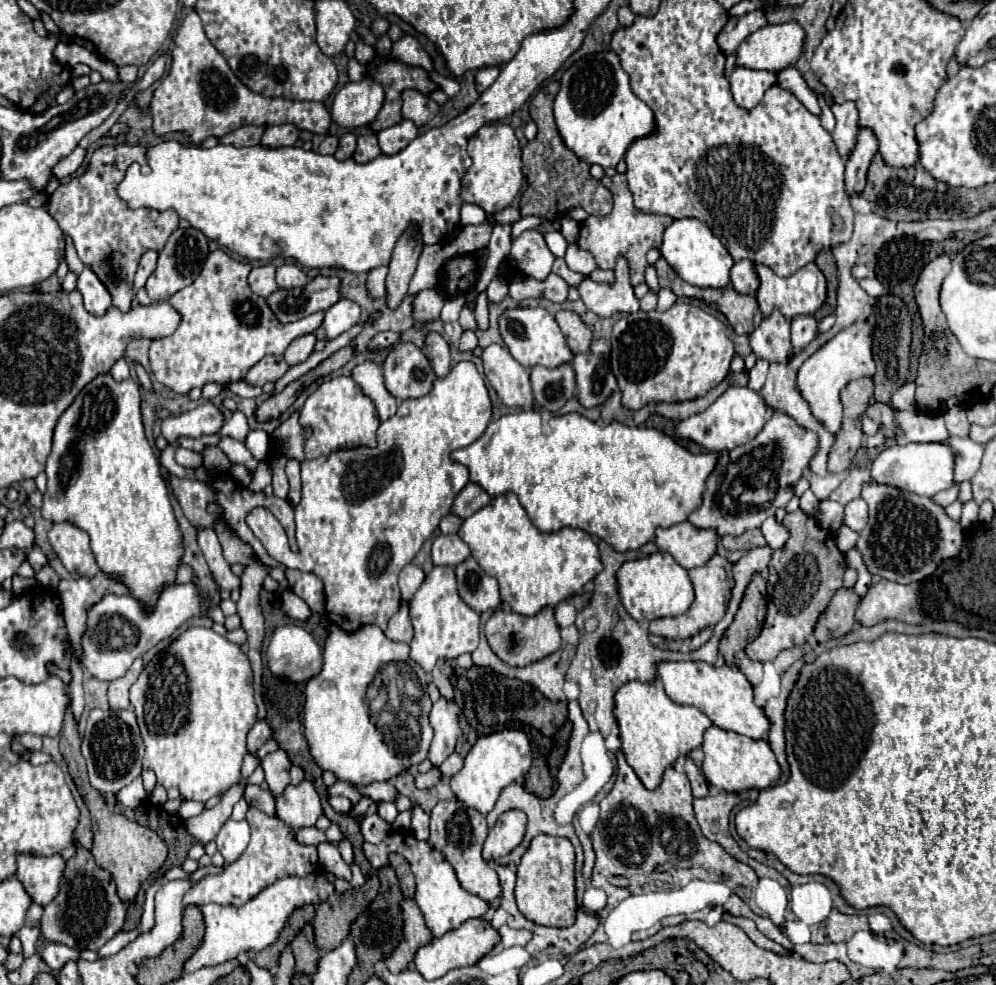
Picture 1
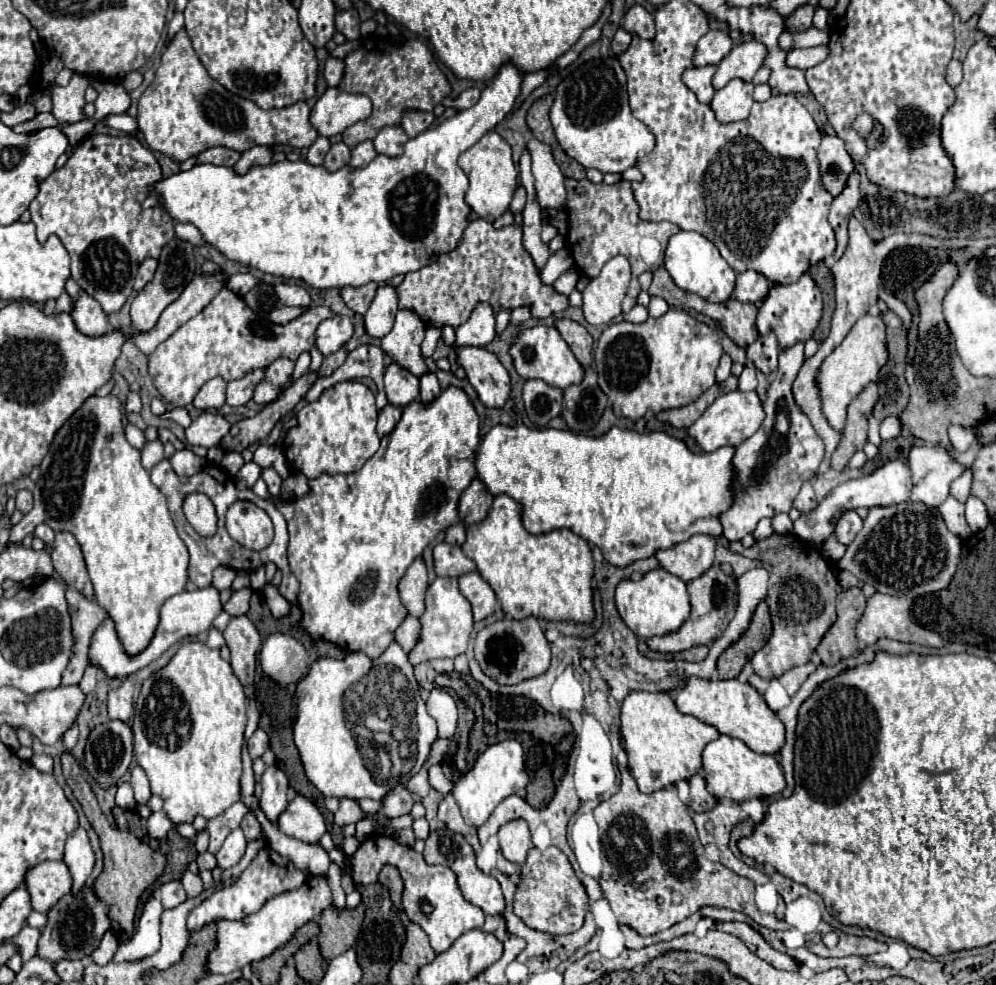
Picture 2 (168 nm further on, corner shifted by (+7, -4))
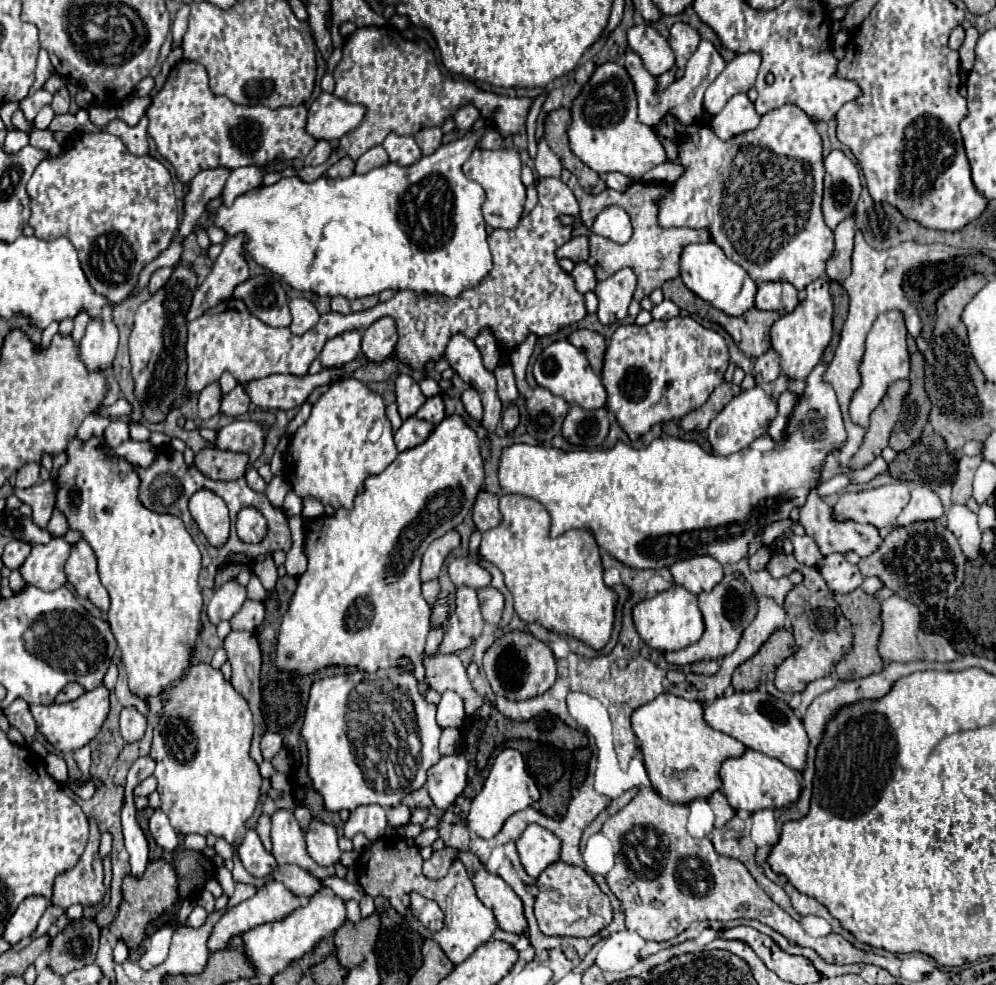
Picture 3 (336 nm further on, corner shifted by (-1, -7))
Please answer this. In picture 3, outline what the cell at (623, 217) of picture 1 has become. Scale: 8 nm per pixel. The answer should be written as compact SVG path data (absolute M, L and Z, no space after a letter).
M566 168L562 170L560 180L572 188L572 192L574 192L578 204L580 204L580 216L582 216L584 224L592 224L596 220L598 212L602 212L608 206L620 206L630 216L632 226L634 226L634 236L626 244L616 244L616 242L606 240L602 236L590 236L590 258L588 258L588 264L594 268L598 282L610 278L612 274L616 274L622 268L632 268L636 278L638 278L638 300L642 300L644 296L650 296L664 282L680 276L678 262L680 262L680 254L682 254L684 246L694 244L694 242L710 242L712 240L710 232L704 230L704 228L702 230L662 228L658 224L658 200L664 198L668 194L668 190L670 190L670 186L666 186L666 184L634 182L624 192L616 192L616 190L606 188L602 194L590 196L580 188L576 176L572 172L568 172Z

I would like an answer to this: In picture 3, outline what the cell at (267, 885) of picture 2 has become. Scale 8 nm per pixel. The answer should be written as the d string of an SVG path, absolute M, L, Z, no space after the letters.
M270 882L270 884L266 884L264 888L260 888L254 898L250 898L250 900L246 900L246 902L234 906L232 910L228 910L228 912L218 920L218 924L214 926L214 932L212 932L210 940L208 940L208 948L210 948L210 952L224 950L224 948L228 946L228 942L230 942L232 936L244 934L244 932L248 932L248 930L252 930L252 928L256 928L256 926L260 926L260 924L266 924L266 922L284 920L284 918L286 918L290 912L294 912L296 908L306 906L309 900L310 898L294 896L294 894L292 894L290 890L286 890L284 884L280 884L280 882Z

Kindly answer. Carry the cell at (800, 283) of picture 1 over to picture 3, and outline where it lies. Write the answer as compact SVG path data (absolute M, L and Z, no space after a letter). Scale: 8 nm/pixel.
M818 278L808 286L808 296L800 302L800 306L782 316L770 330L772 348L780 356L782 374L790 380L804 380L814 366L822 360L822 354L832 338L832 296L830 284L826 278Z

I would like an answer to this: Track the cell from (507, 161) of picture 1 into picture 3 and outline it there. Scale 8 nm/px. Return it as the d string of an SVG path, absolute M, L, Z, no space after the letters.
M498 148L498 150L474 150L468 160L468 176L476 180L484 192L486 202L482 206L484 220L492 228L514 230L522 218L524 202L526 202L526 188L521 180L522 162L516 150Z

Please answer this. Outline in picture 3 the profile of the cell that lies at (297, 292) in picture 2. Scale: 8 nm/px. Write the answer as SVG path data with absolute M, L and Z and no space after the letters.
M296 298L296 300L290 300L290 314L292 314L292 324L290 324L290 330L294 334L304 334L308 332L310 328L316 326L318 322L318 312L314 308L314 304L306 298Z

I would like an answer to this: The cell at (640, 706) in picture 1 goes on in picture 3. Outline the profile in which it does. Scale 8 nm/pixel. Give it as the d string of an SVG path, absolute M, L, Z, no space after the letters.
M662 694L638 708L632 714L632 728L640 742L644 766L654 790L672 804L690 804L698 798L710 798L722 786L718 776L722 762L740 758L746 750L742 742L706 724L702 702L684 700L674 694Z

